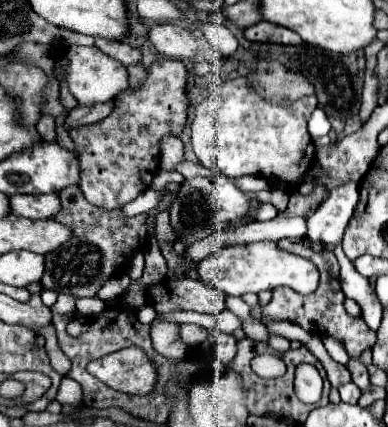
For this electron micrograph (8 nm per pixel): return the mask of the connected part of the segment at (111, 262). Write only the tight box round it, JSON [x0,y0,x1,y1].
[42,185,146,297]

